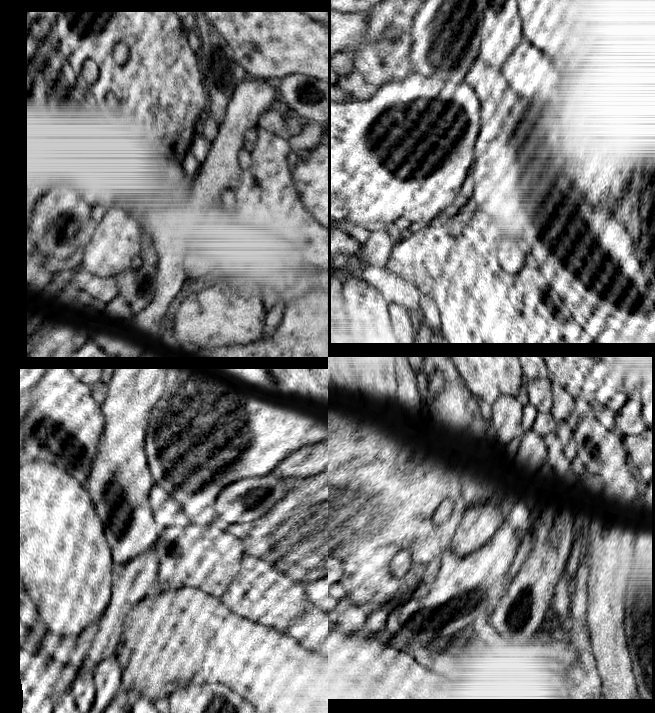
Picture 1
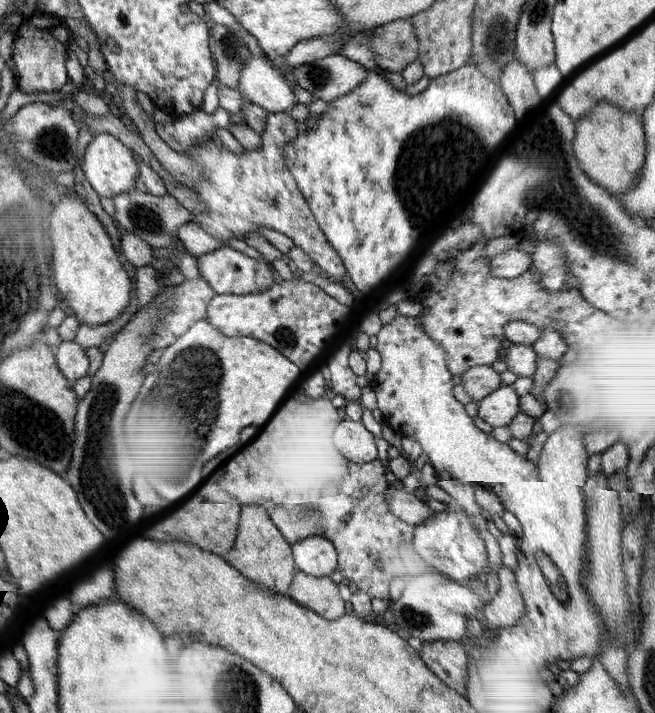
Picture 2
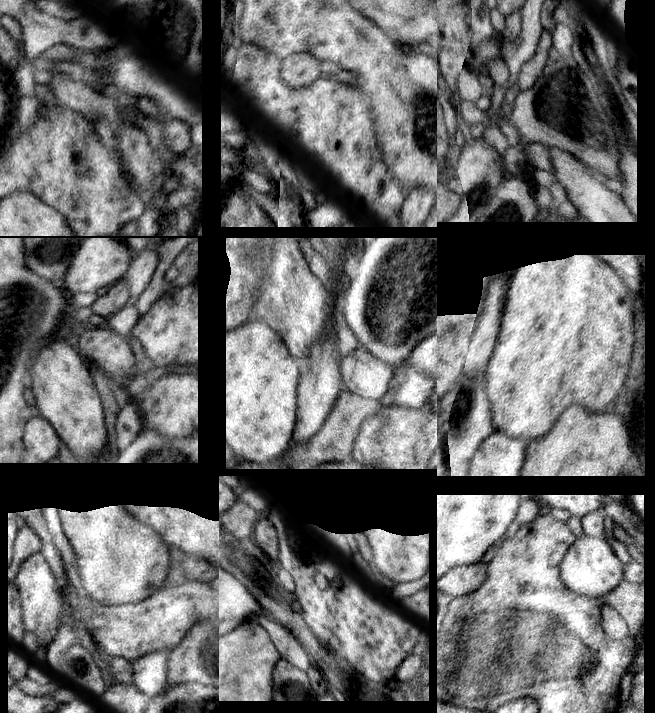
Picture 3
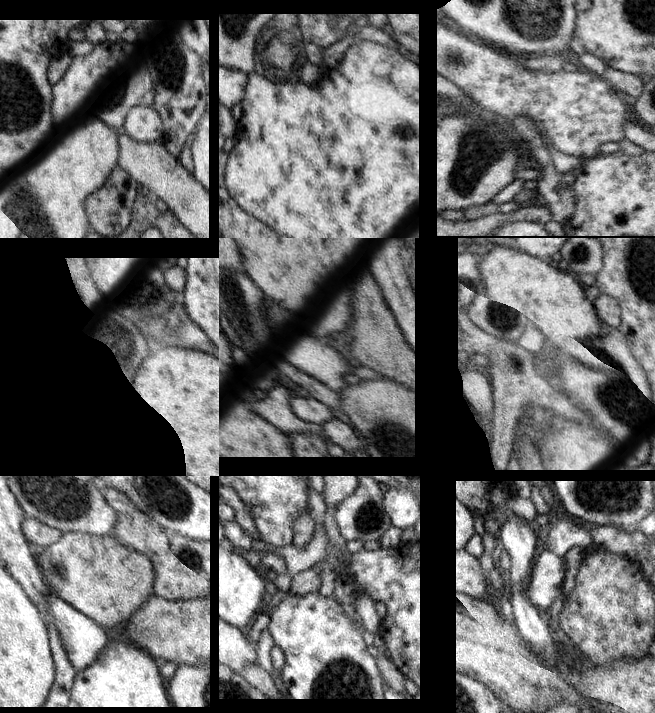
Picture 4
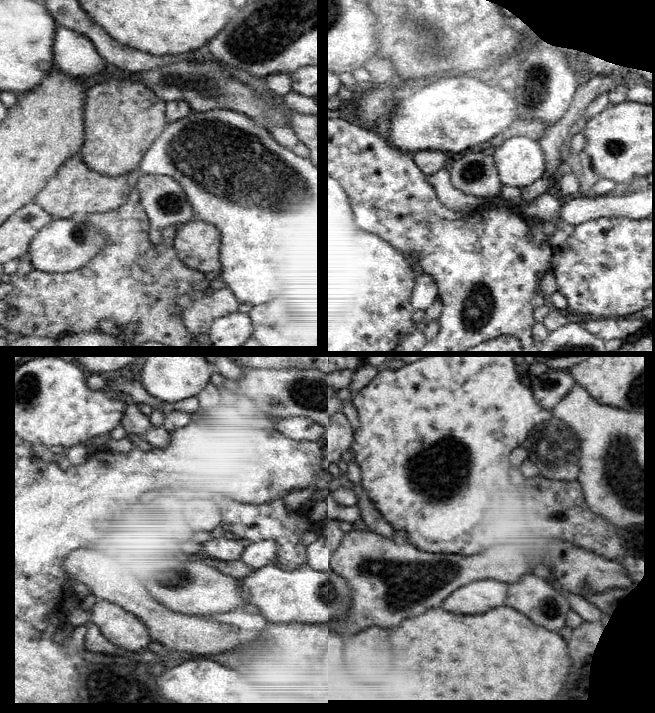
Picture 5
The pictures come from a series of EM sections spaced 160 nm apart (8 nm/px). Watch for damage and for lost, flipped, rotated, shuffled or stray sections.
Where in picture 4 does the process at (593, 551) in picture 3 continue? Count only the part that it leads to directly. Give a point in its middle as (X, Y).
(228, 586)

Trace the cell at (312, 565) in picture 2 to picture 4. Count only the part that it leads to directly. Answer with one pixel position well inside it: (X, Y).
(175, 501)

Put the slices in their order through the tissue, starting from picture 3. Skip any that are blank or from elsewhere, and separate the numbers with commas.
3, 1, 2, 5, 4

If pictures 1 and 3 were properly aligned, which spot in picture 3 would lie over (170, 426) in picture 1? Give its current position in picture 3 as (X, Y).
(372, 290)

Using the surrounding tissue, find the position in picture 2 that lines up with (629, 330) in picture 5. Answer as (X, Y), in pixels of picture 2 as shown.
(217, 16)

